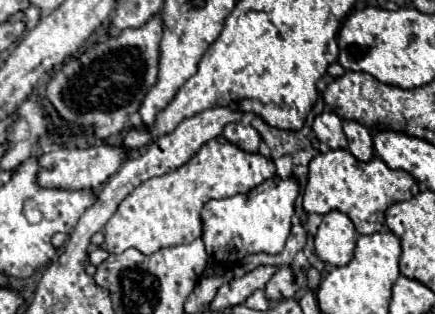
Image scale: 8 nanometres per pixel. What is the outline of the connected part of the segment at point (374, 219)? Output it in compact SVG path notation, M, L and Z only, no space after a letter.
M327 150L309 162L303 208L307 214L327 214L331 210L339 210L353 220L359 234L375 234L383 228L385 210L395 202L413 198L417 192L417 182L409 172L391 170L381 158L361 162L349 150Z

